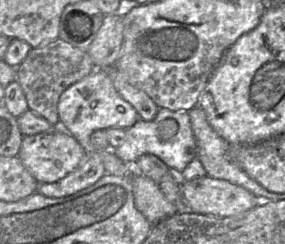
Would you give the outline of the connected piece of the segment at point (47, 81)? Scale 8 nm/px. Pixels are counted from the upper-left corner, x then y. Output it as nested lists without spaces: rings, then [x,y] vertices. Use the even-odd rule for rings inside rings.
[[[57,38],[56,40],[32,48],[25,59],[16,67],[16,80],[19,82],[28,108],[44,117],[54,127],[60,127],[58,102],[61,94],[72,84],[80,81],[96,70],[87,51],[80,50]]]

